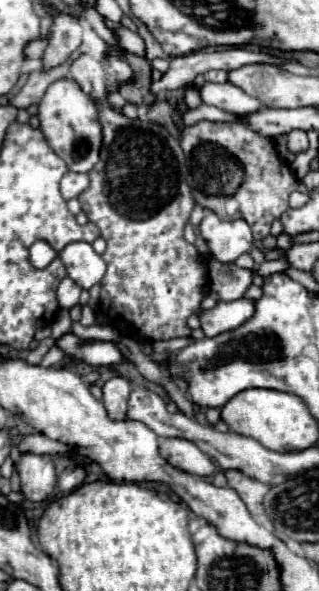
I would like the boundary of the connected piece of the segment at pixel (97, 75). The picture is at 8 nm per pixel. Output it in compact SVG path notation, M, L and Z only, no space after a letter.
M82 53L70 67L68 73L88 95L92 95L94 99L104 99L106 95L106 81L104 81L104 69L100 65L100 61L96 61L94 57Z

